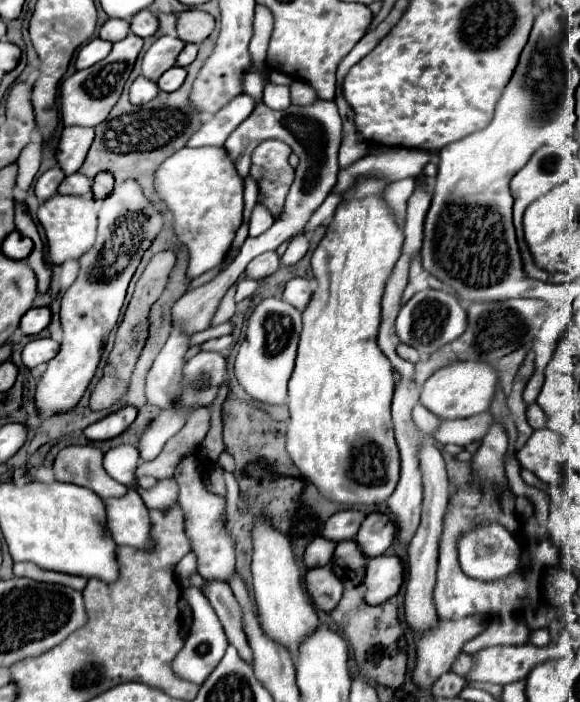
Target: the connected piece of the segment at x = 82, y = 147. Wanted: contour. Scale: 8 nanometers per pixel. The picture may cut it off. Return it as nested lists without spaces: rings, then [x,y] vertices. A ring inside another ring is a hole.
[[[65,127],[61,131],[61,139],[57,147],[57,161],[63,167],[65,175],[79,171],[93,143],[93,137],[95,137],[93,127]]]

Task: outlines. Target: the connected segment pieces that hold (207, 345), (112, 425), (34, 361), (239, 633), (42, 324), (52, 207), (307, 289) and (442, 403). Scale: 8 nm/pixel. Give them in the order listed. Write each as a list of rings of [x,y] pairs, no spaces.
[[[227,335],[227,337],[217,337],[217,339],[209,339],[201,345],[201,349],[205,351],[219,351],[219,353],[227,353],[233,345],[233,337]]]
[[[125,407],[85,429],[85,437],[89,441],[109,441],[117,435],[121,435],[137,417],[137,411],[133,407]]]
[[[33,339],[23,347],[21,357],[23,357],[25,367],[33,369],[33,367],[53,359],[57,355],[57,351],[59,351],[57,341],[53,341],[53,339]]]
[[[207,583],[203,593],[209,599],[211,607],[215,609],[229,643],[239,651],[239,657],[247,663],[253,663],[253,651],[249,647],[249,641],[243,629],[243,611],[231,587],[227,583]]]
[[[33,307],[29,309],[23,317],[21,317],[21,325],[19,329],[25,333],[25,335],[37,335],[41,333],[51,321],[51,311],[49,307]]]
[[[53,195],[51,199],[43,201],[37,211],[37,219],[45,229],[45,235],[49,239],[49,261],[51,263],[63,263],[67,259],[79,259],[83,251],[91,249],[91,243],[95,243],[98,225],[98,210],[101,201],[85,199],[79,195]]]
[[[295,277],[295,279],[291,279],[287,283],[287,287],[283,291],[283,299],[289,305],[293,305],[295,309],[305,311],[307,305],[309,305],[309,301],[311,301],[311,297],[313,297],[313,291],[315,291],[313,281],[303,279],[303,277]]]
[[[459,361],[439,369],[425,381],[419,403],[439,419],[465,419],[489,409],[495,385],[497,385],[497,371],[491,365],[475,361],[463,361],[463,363]]]

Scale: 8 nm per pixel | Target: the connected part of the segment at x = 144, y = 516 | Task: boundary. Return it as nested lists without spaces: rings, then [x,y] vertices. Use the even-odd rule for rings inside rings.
[[[127,487],[127,495],[105,501],[109,531],[117,545],[127,545],[139,551],[151,551],[155,541],[151,539],[151,519],[139,491]]]

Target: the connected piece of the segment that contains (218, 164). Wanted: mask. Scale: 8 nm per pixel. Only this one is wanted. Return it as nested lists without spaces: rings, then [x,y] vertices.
[[[183,147],[183,149],[179,149],[175,155],[171,155],[163,163],[163,167],[159,167],[159,173],[155,177],[155,189],[157,189],[159,197],[167,203],[167,209],[173,215],[175,233],[177,233],[179,241],[185,243],[189,249],[191,261],[189,261],[187,275],[191,279],[195,279],[195,277],[203,275],[205,271],[217,267],[229,253],[235,233],[243,223],[243,179],[239,177],[235,163],[229,157],[229,153],[225,151],[225,147],[199,147],[199,149]]]

